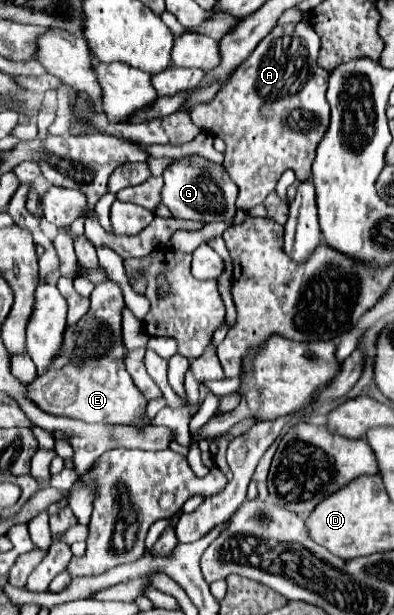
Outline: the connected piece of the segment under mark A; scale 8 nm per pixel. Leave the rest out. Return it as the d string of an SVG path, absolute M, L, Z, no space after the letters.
M277 25L233 73L229 85L225 85L211 103L197 105L191 111L191 121L199 129L225 141L227 149L223 167L231 181L239 187L237 207L243 211L263 203L265 197L275 191L285 169L293 169L299 181L307 181L311 177L315 149L329 127L329 103L325 99L329 73L317 65L317 53L319 37L311 25Z

